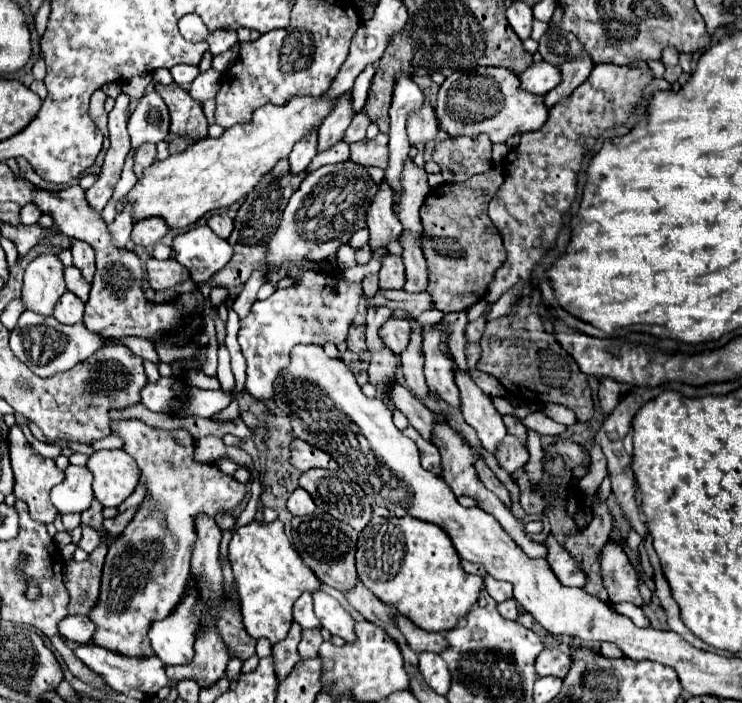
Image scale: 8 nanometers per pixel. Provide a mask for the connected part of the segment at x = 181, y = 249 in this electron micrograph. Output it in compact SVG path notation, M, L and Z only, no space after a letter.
M196 226L196 228L190 228L188 232L182 232L182 234L178 234L176 238L174 238L174 244L172 244L172 248L174 248L174 258L182 264L182 266L186 266L188 270L190 270L190 278L200 286L200 292L204 294L204 298L206 298L206 304L204 304L204 314L208 314L208 316L212 316L214 320L216 320L216 332L218 332L218 340L224 344L224 340L226 340L226 330L224 330L224 324L220 322L220 318L218 318L218 314L214 312L214 310L210 310L210 302L208 302L208 294L210 294L210 286L208 286L208 278L212 276L212 274L216 274L216 270L220 270L224 264L228 264L228 258L232 256L232 246L228 244L228 240L224 240L224 238L218 238L208 226Z

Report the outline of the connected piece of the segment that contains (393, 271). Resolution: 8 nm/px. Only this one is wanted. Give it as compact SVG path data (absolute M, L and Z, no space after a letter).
M388 256L380 268L380 290L400 290L404 286L404 264L400 256Z

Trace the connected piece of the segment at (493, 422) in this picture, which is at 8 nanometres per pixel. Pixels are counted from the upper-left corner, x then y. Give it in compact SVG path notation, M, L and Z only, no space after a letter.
M456 368L456 384L460 388L460 410L464 420L478 432L484 450L496 456L496 448L506 436L502 414L494 408L492 400L472 382L468 372L462 374Z

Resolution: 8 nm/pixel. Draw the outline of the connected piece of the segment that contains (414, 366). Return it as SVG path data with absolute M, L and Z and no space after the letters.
M410 322L412 326L412 338L408 348L400 354L402 358L402 372L406 378L408 388L412 390L414 396L418 396L420 400L424 400L428 396L428 384L424 378L424 354L422 354L422 336L420 336L420 324Z

